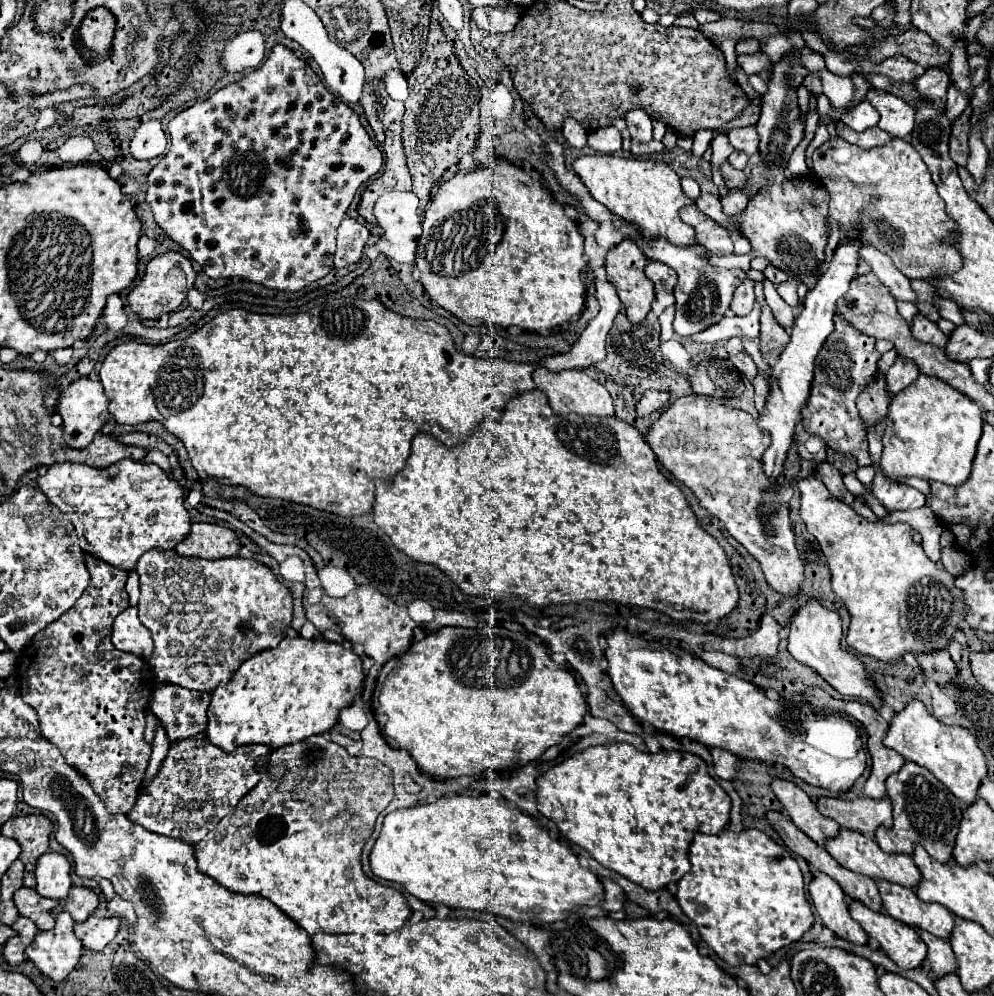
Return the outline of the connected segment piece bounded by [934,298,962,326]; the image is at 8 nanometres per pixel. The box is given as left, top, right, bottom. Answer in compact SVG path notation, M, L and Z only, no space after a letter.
M936 298L934 304L936 304L936 308L938 308L938 312L940 312L942 318L946 318L946 320L954 322L956 326L960 326L960 322L962 322L962 314L960 314L956 302L948 302L946 298Z

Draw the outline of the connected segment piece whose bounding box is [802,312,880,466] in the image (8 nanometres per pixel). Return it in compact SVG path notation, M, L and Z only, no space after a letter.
M838 312L834 316L834 324L836 330L828 336L816 358L816 374L808 404L802 410L802 426L808 434L824 438L834 452L852 454L856 456L858 466L870 466L872 462L868 454L868 440L856 410L856 398L860 390L864 390L864 384L872 382L872 376L878 370L876 364L880 360L880 352L876 352L876 340L872 336L858 332Z

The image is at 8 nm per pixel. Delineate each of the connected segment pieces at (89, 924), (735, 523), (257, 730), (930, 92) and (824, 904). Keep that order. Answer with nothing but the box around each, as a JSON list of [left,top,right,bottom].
[[74,916,120,950],[644,396,804,596],[206,638,366,752],[914,70,950,100],[810,874,868,946]]

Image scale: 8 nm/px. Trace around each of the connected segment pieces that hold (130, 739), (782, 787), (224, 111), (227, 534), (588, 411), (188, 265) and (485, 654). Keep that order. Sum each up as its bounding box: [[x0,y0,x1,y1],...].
[[18,554,156,814],[772,780,840,848],[146,44,384,292],[176,524,240,560],[534,368,614,418],[128,252,196,320],[378,626,588,780]]

